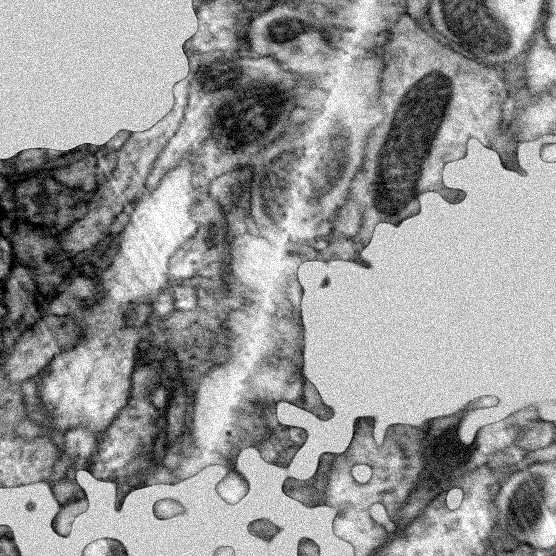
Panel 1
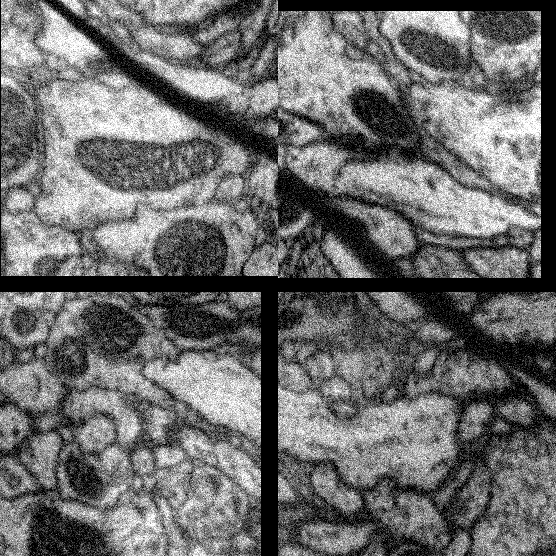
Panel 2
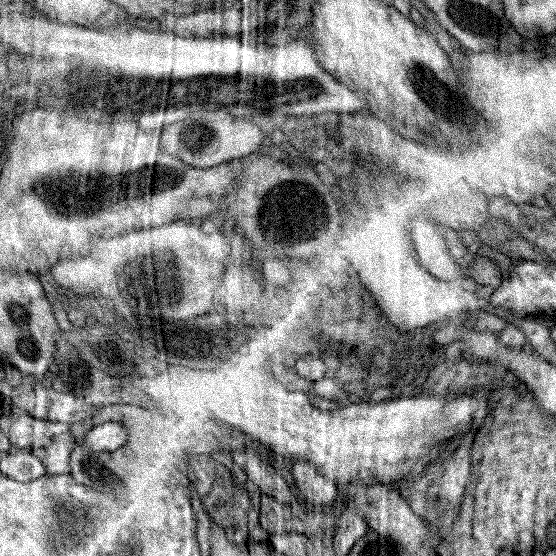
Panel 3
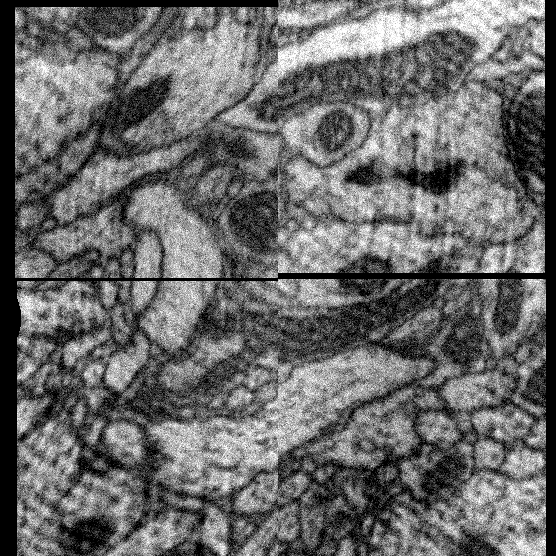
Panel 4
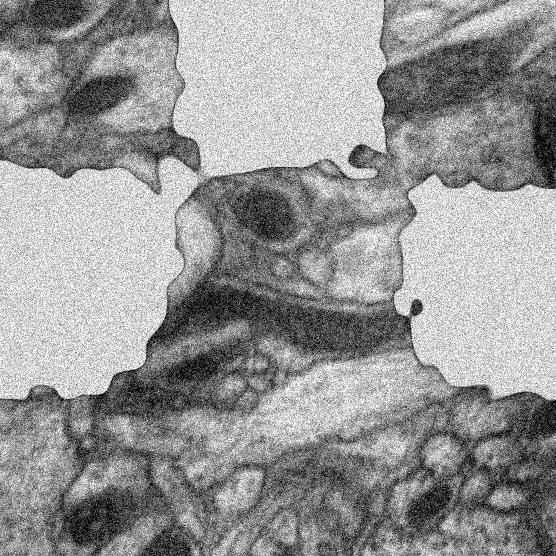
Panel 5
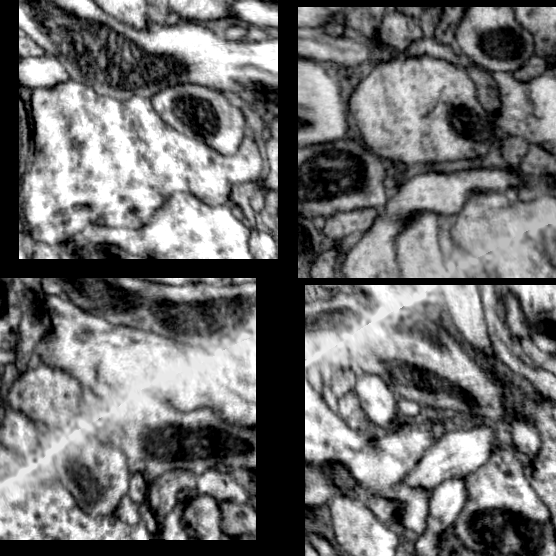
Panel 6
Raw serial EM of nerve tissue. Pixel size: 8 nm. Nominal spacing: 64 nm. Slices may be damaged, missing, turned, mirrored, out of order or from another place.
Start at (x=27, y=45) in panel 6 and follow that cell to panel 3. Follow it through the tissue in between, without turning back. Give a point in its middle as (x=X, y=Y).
(x=16, y=64)

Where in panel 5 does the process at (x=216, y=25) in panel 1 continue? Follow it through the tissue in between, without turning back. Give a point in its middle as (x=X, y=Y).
(x=479, y=418)

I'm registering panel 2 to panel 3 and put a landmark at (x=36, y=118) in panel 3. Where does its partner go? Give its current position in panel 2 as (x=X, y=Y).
(x=54, y=88)

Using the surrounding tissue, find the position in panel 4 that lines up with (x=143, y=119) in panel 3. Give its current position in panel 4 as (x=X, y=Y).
(x=382, y=102)

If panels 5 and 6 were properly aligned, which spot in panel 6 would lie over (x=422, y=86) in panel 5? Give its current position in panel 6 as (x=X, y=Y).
(x=117, y=62)

